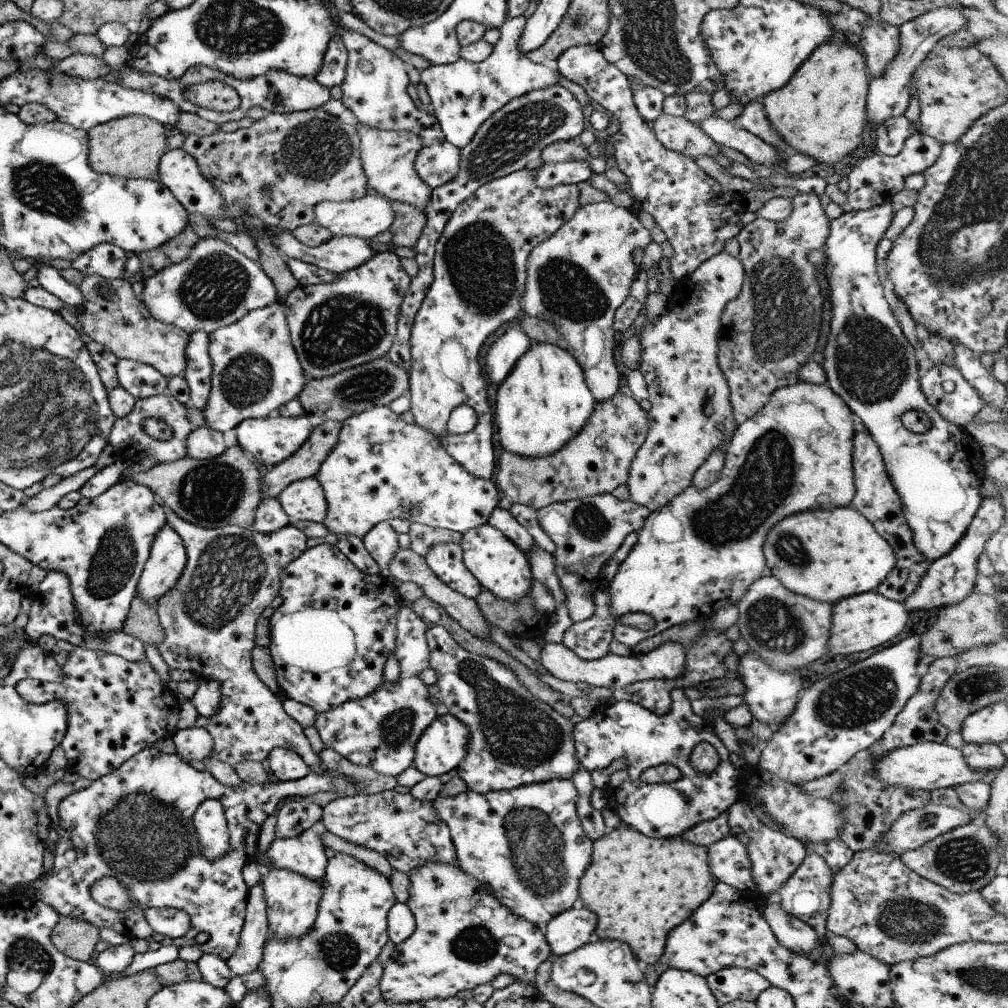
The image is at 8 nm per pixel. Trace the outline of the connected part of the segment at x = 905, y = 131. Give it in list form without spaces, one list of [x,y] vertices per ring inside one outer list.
[[[900,115],[876,128],[876,151],[884,155],[896,156],[910,136],[918,132],[918,124],[910,122]]]

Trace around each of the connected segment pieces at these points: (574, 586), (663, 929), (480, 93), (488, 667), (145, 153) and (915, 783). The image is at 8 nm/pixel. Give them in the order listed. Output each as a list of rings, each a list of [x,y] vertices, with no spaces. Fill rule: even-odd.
[[[612,493],[557,502],[537,509],[537,518],[542,530],[552,538],[552,542],[556,546],[556,552],[553,554],[554,566],[556,566],[554,570],[561,587],[564,588],[566,600],[568,600],[569,615],[573,623],[586,620],[594,614],[595,603],[591,597],[593,594],[592,587],[595,580],[600,577],[602,566],[612,558],[628,534],[642,530],[650,513],[651,511],[645,506],[636,504],[631,500],[621,501]]]
[[[625,824],[608,830],[602,838],[593,841],[590,866],[580,878],[580,898],[588,910],[598,916],[596,934],[601,940],[622,940],[632,948],[638,961],[652,966],[664,954],[668,934],[710,898],[717,881],[710,874],[708,848],[692,844],[679,837],[668,839],[650,838]]]
[[[520,15],[506,20],[500,28],[501,35],[493,45],[492,54],[485,61],[474,63],[458,58],[452,64],[430,64],[420,71],[421,82],[426,86],[434,108],[433,115],[438,119],[446,140],[459,149],[478,132],[484,120],[513,98],[548,85],[559,85],[558,70],[532,62],[518,48],[518,40],[528,19]]]
[[[434,626],[426,632],[430,654],[430,668],[436,672],[439,702],[448,712],[458,718],[470,730],[468,754],[455,768],[467,788],[478,794],[488,794],[499,790],[512,790],[519,786],[532,785],[554,779],[571,779],[581,769],[576,756],[572,724],[569,718],[561,716],[556,710],[532,693],[518,680],[511,668],[460,646],[443,626]]]
[[[140,114],[120,116],[87,131],[90,166],[97,173],[116,175],[124,179],[150,179],[159,182],[159,162],[168,150],[165,125]]]
[[[921,741],[915,745],[896,748],[896,750],[888,752],[884,758],[878,760],[874,764],[874,770],[876,770],[876,776],[882,782],[886,782],[888,786],[904,786],[904,788],[925,790],[926,792],[982,780],[989,782],[994,777],[994,772],[987,773],[972,770],[966,764],[961,750],[948,746],[945,742],[936,743],[934,741]]]

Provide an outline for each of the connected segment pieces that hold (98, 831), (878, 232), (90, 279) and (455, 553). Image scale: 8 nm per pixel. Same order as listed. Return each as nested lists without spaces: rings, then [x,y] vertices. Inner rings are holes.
[[[155,746],[152,748],[145,748],[142,752],[138,752],[129,758],[118,770],[112,771],[110,774],[99,778],[98,780],[92,781],[92,784],[85,788],[84,790],[74,791],[72,794],[69,794],[60,804],[58,805],[58,817],[60,819],[60,823],[58,824],[57,833],[58,833],[58,844],[54,851],[54,863],[53,869],[48,872],[43,872],[40,874],[40,878],[35,880],[34,883],[28,884],[24,886],[24,895],[33,894],[33,897],[36,900],[42,900],[44,904],[48,904],[48,906],[52,906],[56,912],[61,917],[68,917],[68,918],[82,918],[88,922],[88,924],[92,924],[92,926],[96,926],[96,928],[103,929],[103,928],[111,928],[117,930],[119,933],[126,934],[130,940],[133,938],[140,938],[147,940],[148,942],[158,942],[158,944],[169,945],[173,948],[173,950],[181,947],[181,946],[194,946],[194,944],[199,944],[198,948],[202,950],[203,953],[208,954],[215,954],[218,958],[222,958],[222,960],[227,961],[236,950],[238,950],[238,946],[240,946],[240,934],[242,934],[242,929],[244,926],[245,916],[246,916],[246,909],[247,909],[247,901],[246,897],[248,896],[249,888],[246,886],[246,883],[243,879],[242,869],[246,864],[253,862],[254,858],[257,856],[258,850],[258,834],[260,834],[260,827],[266,821],[266,819],[274,814],[276,810],[279,809],[280,805],[283,804],[285,801],[289,799],[297,799],[302,800],[303,798],[312,796],[317,792],[332,792],[332,794],[338,794],[340,797],[350,797],[354,795],[358,795],[358,790],[356,790],[356,785],[353,782],[350,782],[350,778],[346,780],[346,776],[334,776],[334,778],[330,778],[330,776],[323,776],[318,775],[312,771],[308,776],[301,778],[300,780],[295,781],[277,781],[275,779],[271,779],[266,784],[250,784],[240,782],[238,786],[224,786],[221,782],[218,782],[212,773],[209,770],[206,771],[198,771],[194,769],[189,763],[185,760],[182,760],[182,757],[176,752],[174,754],[162,754],[158,748]],[[207,798],[214,798],[215,800],[220,801],[222,807],[224,808],[225,818],[227,822],[228,832],[230,834],[230,850],[228,850],[228,854],[224,856],[224,858],[220,858],[220,860],[214,860],[214,862],[208,862],[202,854],[200,854],[200,848],[198,848],[198,837],[196,831],[194,830],[194,824],[192,824],[192,817],[193,814],[196,812],[196,809],[206,800]],[[106,876],[116,876],[118,878],[118,882],[122,884],[122,886],[126,886],[128,888],[128,896],[134,900],[134,906],[132,908],[128,908],[128,910],[112,910],[111,908],[104,908],[104,906],[100,906],[91,895],[91,888],[92,884],[96,884],[98,880],[102,880],[102,878],[106,878]],[[29,886],[35,888],[33,893],[30,893],[28,890]],[[147,908],[175,908],[176,910],[183,910],[188,914],[188,918],[190,918],[190,928],[188,928],[188,932],[184,934],[184,936],[180,938],[166,938],[162,936],[162,934],[158,934],[158,932],[154,932],[152,927],[148,924],[146,920],[146,916],[144,914],[144,910]]]
[[[886,202],[868,210],[843,213],[830,221],[830,234],[824,244],[828,262],[824,266],[830,284],[832,320],[828,342],[824,348],[824,368],[827,385],[848,404],[855,418],[860,420],[874,438],[884,459],[888,476],[900,495],[904,516],[912,529],[916,548],[930,560],[947,555],[958,542],[980,508],[983,501],[980,487],[985,480],[985,463],[975,458],[976,441],[963,428],[944,420],[940,412],[926,400],[920,390],[918,378],[918,355],[914,346],[902,333],[896,318],[892,316],[890,304],[882,293],[882,283],[876,269],[876,247],[892,224],[896,209],[894,202]],[[909,410],[924,412],[932,420],[932,428],[922,434],[910,432],[902,424],[902,416]]]
[[[88,274],[84,276],[84,280],[78,286],[78,290],[84,296],[84,302],[78,308],[77,319],[82,324],[82,330],[98,344],[104,346],[106,350],[110,350],[116,358],[132,359],[150,366],[153,366],[165,377],[184,375],[186,368],[186,346],[190,335],[177,326],[172,326],[156,320],[148,308],[144,306],[144,302],[139,300],[132,290],[132,282],[124,278],[106,279],[98,274]]]
[[[434,544],[424,556],[430,570],[460,594],[475,599],[482,586],[463,562],[463,550],[460,544]]]

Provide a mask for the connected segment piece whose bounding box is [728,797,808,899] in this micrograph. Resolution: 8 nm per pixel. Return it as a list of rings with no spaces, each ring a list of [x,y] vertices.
[[[741,797],[732,806],[729,806],[728,820],[730,835],[739,838],[748,851],[752,878],[757,890],[762,895],[764,894],[764,896],[773,899],[778,890],[782,888],[782,884],[804,862],[808,850],[799,840],[786,836],[783,832],[768,828],[766,824],[762,824],[760,818],[754,814],[751,805]]]

